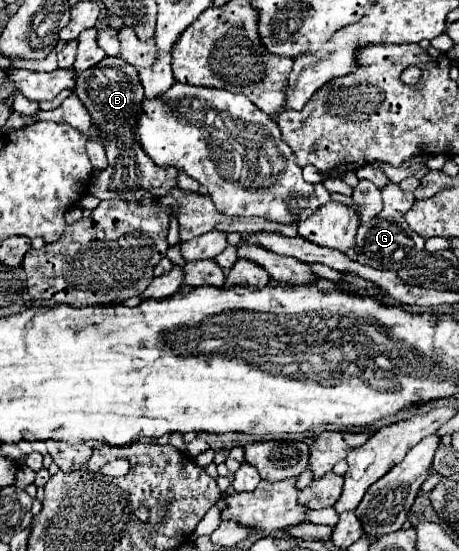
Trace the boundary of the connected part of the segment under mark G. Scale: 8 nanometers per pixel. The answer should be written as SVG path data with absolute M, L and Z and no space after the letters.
M388 183L382 187L382 199L384 199L384 209L374 219L368 219L366 223L358 225L354 251L358 255L358 261L370 267L396 271L398 267L402 267L402 263L410 263L412 257L424 249L424 239L416 235L404 221L404 213L414 203L412 193L404 193L396 183Z

